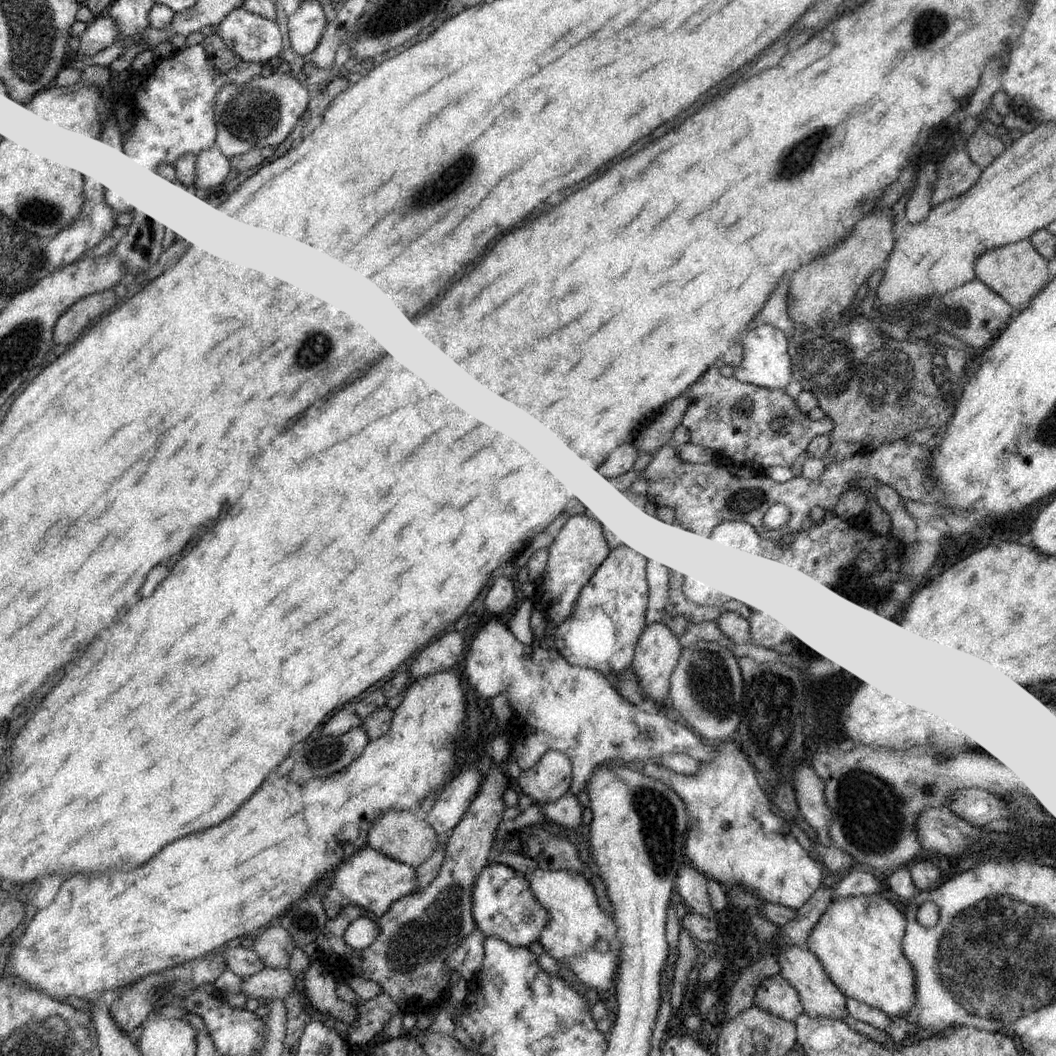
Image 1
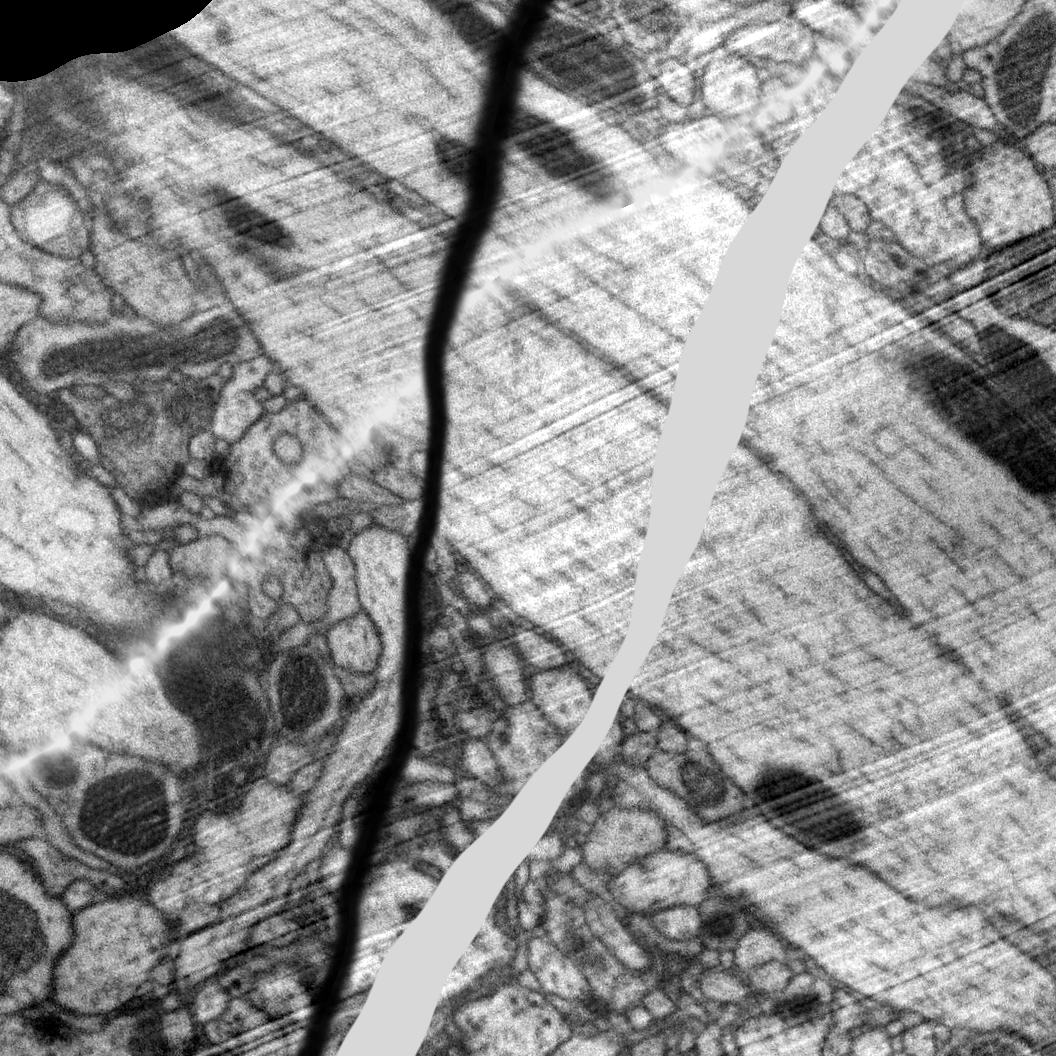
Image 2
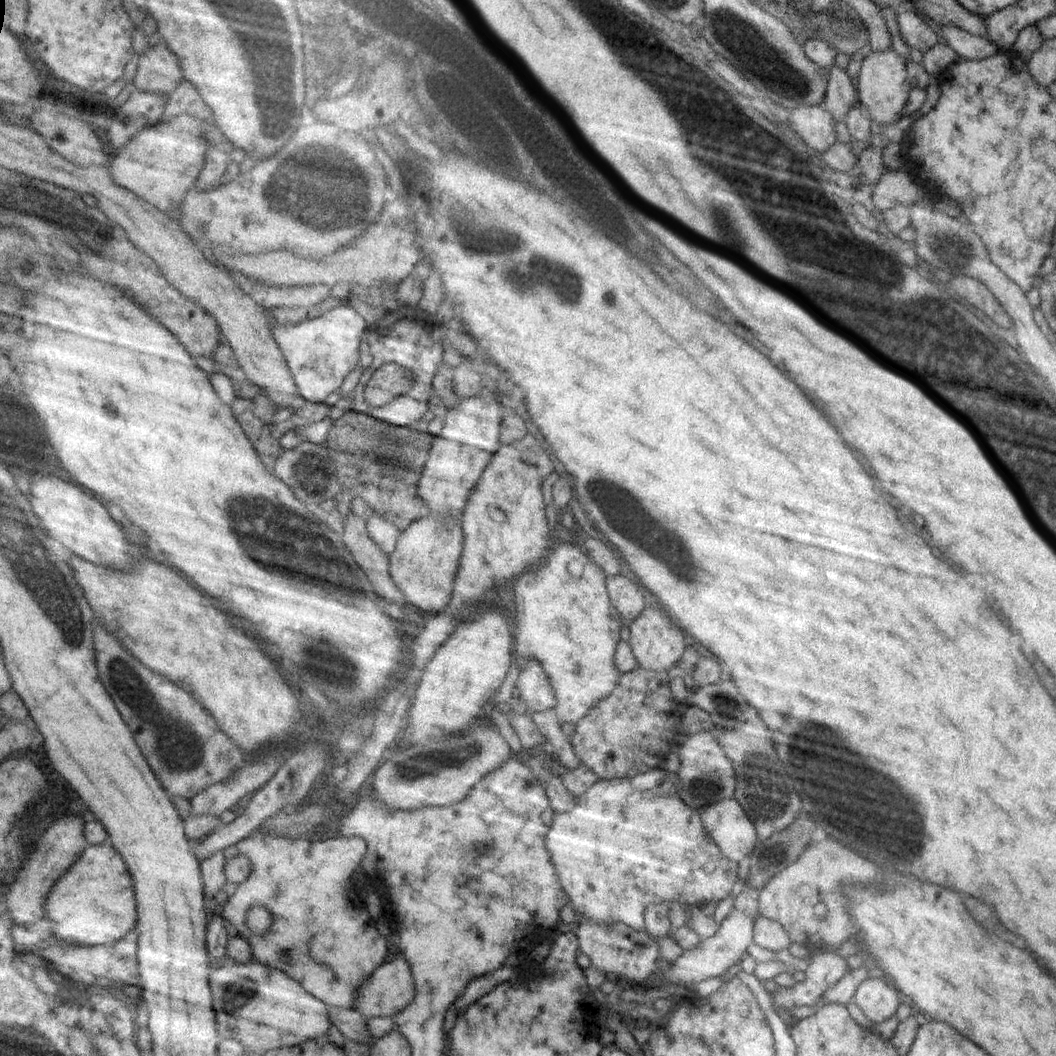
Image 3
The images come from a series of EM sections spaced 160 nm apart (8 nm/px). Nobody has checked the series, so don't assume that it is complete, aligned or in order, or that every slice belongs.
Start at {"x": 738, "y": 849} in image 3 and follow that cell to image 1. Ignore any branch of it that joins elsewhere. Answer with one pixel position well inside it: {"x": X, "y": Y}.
{"x": 366, "y": 879}

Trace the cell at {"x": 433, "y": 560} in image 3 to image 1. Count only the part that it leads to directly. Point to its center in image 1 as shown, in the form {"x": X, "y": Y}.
{"x": 654, "y": 651}

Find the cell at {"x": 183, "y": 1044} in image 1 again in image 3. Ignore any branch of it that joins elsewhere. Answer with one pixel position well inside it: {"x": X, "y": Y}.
{"x": 874, "y": 997}

